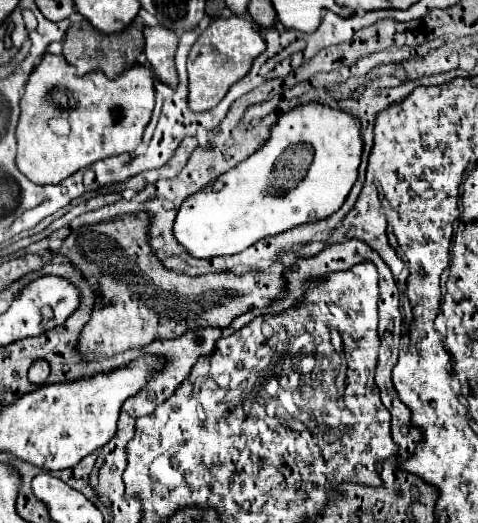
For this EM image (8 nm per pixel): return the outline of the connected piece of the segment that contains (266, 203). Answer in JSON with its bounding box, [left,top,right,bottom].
[173,101,361,259]

